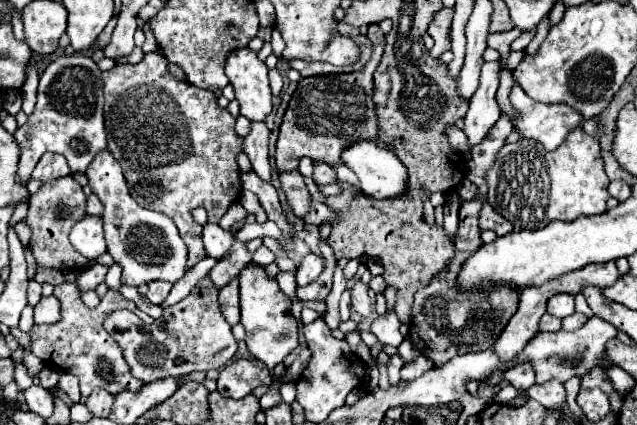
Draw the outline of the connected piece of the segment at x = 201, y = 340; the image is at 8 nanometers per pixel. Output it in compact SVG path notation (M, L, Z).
M204 277L198 281L196 291L198 297L186 297L176 305L166 307L164 315L152 325L142 323L132 311L126 309L118 309L106 317L104 329L120 345L130 373L142 383L188 375L192 371L220 369L234 357L238 345L220 311L218 289L208 277Z

